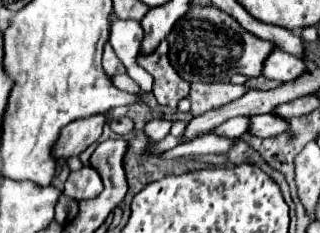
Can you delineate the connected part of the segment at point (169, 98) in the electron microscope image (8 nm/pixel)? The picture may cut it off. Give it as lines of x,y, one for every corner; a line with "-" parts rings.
164,39
158,45
156,53
152,53
150,57
138,57
138,63
154,77
152,91
154,91
158,103
174,109
180,99
188,97
190,83
186,83
186,81
182,81
182,77
178,77
178,73
170,65
168,54
169,45

